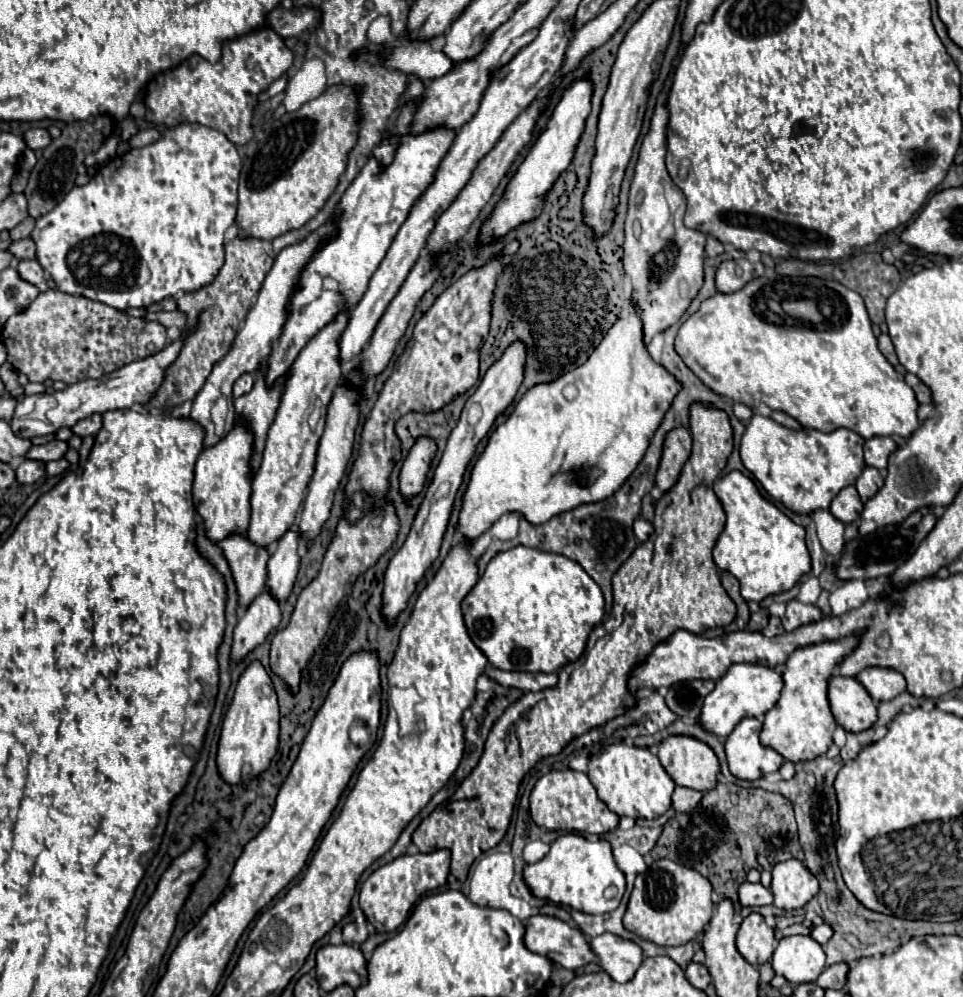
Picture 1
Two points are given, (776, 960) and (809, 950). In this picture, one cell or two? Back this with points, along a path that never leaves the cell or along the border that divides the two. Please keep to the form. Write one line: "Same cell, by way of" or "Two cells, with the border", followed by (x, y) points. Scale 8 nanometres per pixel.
Same cell, by way of (792, 956)

